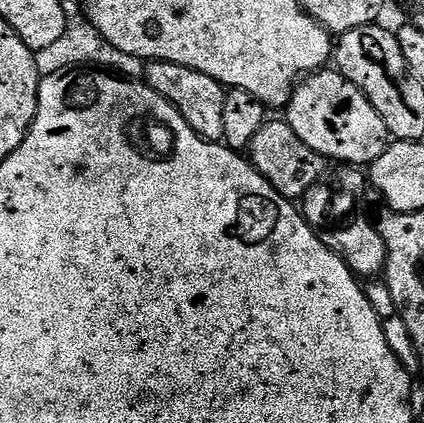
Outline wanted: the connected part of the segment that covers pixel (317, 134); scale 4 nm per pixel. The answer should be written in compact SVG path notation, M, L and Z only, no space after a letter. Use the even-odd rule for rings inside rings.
M321 69L307 76L297 86L286 108L286 122L294 129L294 133L298 133L298 137L302 137L302 141L306 141L306 145L310 145L312 151L323 155L325 160L337 159L338 162L344 163L340 165L370 165L378 157L382 157L390 142L386 121L382 121L378 109L374 109L366 96L335 69Z

